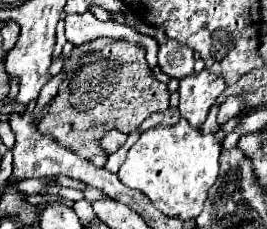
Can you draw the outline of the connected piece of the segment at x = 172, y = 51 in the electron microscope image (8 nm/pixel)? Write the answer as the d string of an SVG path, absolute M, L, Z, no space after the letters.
M144 23L138 25L136 31L158 39L158 43L160 43L158 65L160 65L162 73L166 73L168 77L176 77L176 79L184 79L184 77L194 73L194 51L192 49L182 47L180 43L166 39L160 29L144 25Z

